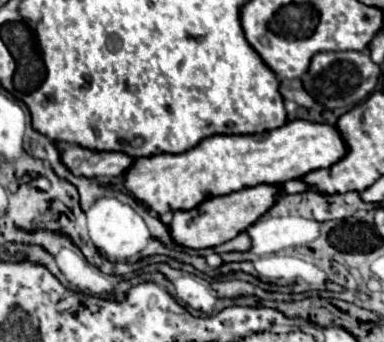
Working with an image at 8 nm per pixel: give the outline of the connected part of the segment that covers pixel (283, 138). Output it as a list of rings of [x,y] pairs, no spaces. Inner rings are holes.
[[[291,120],[275,130],[265,130],[259,134],[215,134],[199,142],[195,148],[181,152],[181,154],[157,154],[149,158],[139,158],[125,174],[125,186],[129,192],[143,202],[147,208],[155,210],[159,216],[163,216],[167,210],[191,210],[197,204],[211,196],[223,196],[237,192],[247,186],[257,184],[283,184],[293,178],[301,178],[313,170],[329,168],[335,162],[339,162],[347,154],[347,144],[333,124],[321,124],[321,122],[309,122],[309,120]]]

